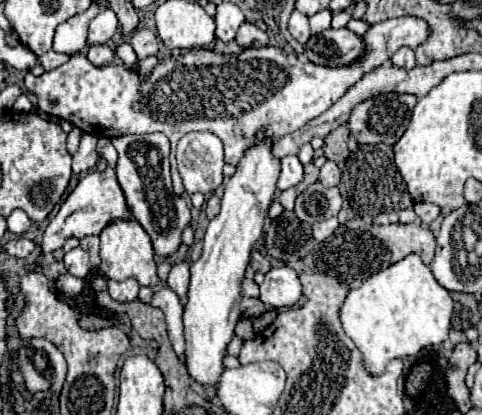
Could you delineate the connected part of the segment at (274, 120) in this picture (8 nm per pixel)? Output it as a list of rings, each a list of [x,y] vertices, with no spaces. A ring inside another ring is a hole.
[[[403,16],[403,18],[391,18],[385,22],[379,22],[369,28],[365,34],[365,42],[369,52],[363,54],[353,66],[343,68],[329,68],[329,66],[317,66],[307,60],[299,60],[295,52],[285,52],[275,46],[261,46],[261,48],[245,48],[241,54],[219,54],[215,50],[205,48],[193,48],[189,52],[183,52],[179,56],[165,56],[159,60],[155,70],[149,76],[139,74],[139,64],[127,68],[109,64],[103,68],[93,66],[83,54],[73,54],[71,60],[51,72],[45,72],[43,76],[33,76],[27,72],[25,76],[25,88],[27,92],[33,92],[37,96],[37,106],[47,116],[55,116],[61,120],[71,122],[79,130],[93,134],[93,136],[127,136],[127,134],[151,134],[151,132],[163,132],[170,142],[170,166],[173,174],[173,188],[175,194],[183,194],[184,187],[178,172],[176,163],[177,142],[193,130],[205,130],[215,136],[225,146],[225,162],[237,166],[237,162],[243,158],[245,150],[249,150],[259,132],[265,132],[265,138],[281,138],[285,134],[295,132],[305,122],[317,118],[323,114],[331,104],[335,104],[349,86],[353,86],[363,74],[371,72],[373,68],[381,66],[383,60],[389,60],[393,52],[397,52],[401,46],[417,48],[427,40],[431,34],[429,24],[415,16]],[[51,94],[57,100],[55,106],[51,106]]]

